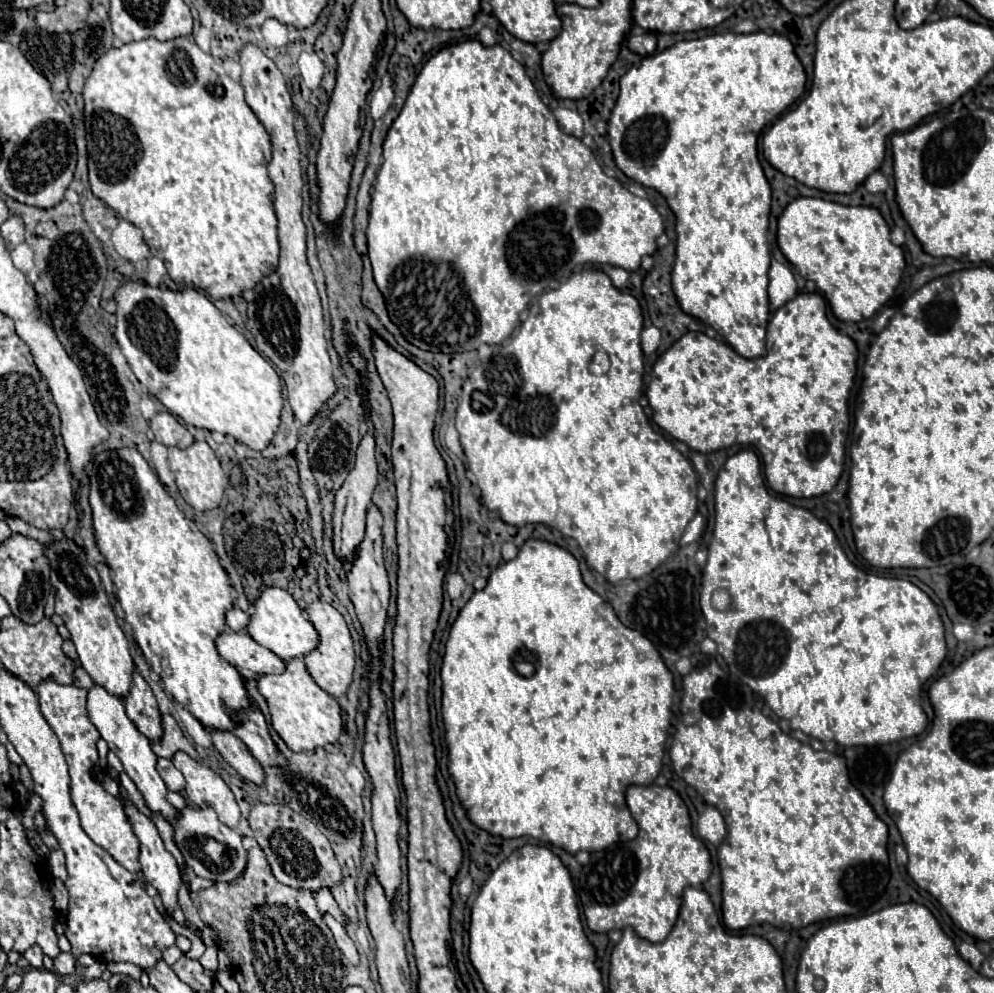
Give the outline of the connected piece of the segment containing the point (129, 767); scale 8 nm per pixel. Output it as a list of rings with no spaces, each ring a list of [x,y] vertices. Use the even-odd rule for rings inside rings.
[[[94,686],[88,690],[88,718],[90,722],[98,728],[100,736],[108,742],[108,748],[120,758],[124,772],[130,776],[130,780],[136,784],[138,792],[144,798],[144,806],[152,812],[152,814],[160,814],[162,818],[166,818],[170,824],[174,824],[180,816],[180,812],[166,800],[168,788],[164,784],[164,780],[160,778],[158,770],[156,770],[156,754],[152,752],[150,742],[146,740],[146,736],[142,736],[142,732],[138,732],[138,728],[134,728],[134,724],[128,720],[126,712],[124,712],[124,704],[122,700],[118,700],[116,696],[110,696],[102,686]]]

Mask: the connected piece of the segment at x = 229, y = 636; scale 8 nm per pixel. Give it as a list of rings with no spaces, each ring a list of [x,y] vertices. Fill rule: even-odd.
[[[224,632],[216,640],[216,648],[224,660],[228,660],[236,668],[250,670],[258,676],[264,674],[282,674],[286,670],[286,662],[278,658],[268,648],[260,646],[252,640],[248,632]]]

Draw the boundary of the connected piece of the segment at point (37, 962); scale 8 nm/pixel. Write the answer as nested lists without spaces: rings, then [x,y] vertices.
[[[38,944],[30,946],[26,952],[24,952],[24,958],[32,964],[32,968],[42,968],[42,948]]]

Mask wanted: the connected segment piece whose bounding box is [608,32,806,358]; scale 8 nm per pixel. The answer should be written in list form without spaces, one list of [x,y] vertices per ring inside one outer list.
[[[734,32],[712,34],[712,36],[704,36],[704,38],[694,38],[694,40],[676,42],[674,46],[666,48],[666,50],[660,52],[660,54],[646,56],[638,68],[634,66],[630,72],[626,72],[626,74],[620,78],[620,96],[618,96],[616,106],[614,106],[614,110],[612,110],[612,114],[610,114],[610,120],[608,120],[608,126],[610,126],[610,128],[608,128],[608,134],[610,134],[612,154],[614,154],[614,160],[616,160],[618,168],[620,168],[628,178],[634,178],[636,182],[658,190],[658,192],[668,200],[672,212],[676,214],[676,234],[678,234],[678,240],[676,240],[676,264],[674,264],[674,270],[672,270],[672,288],[674,288],[674,294],[676,294],[676,298],[678,298],[682,310],[684,310],[686,314],[690,314],[690,316],[700,318],[704,324],[710,324],[710,326],[712,326],[740,356],[744,356],[744,358],[758,358],[758,356],[764,356],[764,354],[766,354],[766,326],[768,326],[768,316],[770,316],[770,310],[768,310],[768,292],[766,292],[766,288],[768,288],[768,268],[770,268],[770,250],[768,250],[768,238],[766,238],[766,234],[768,234],[768,216],[770,216],[772,190],[770,190],[770,184],[768,184],[768,180],[766,180],[766,176],[764,176],[764,170],[762,170],[762,166],[760,166],[760,160],[758,160],[758,134],[762,132],[762,128],[764,128],[770,120],[776,120],[790,104],[794,104],[794,102],[802,96],[804,88],[806,88],[806,72],[804,72],[804,66],[802,66],[802,62],[798,60],[792,42],[790,42],[786,36],[780,36],[780,34],[766,34],[766,32],[752,32],[752,34],[734,34]]]

